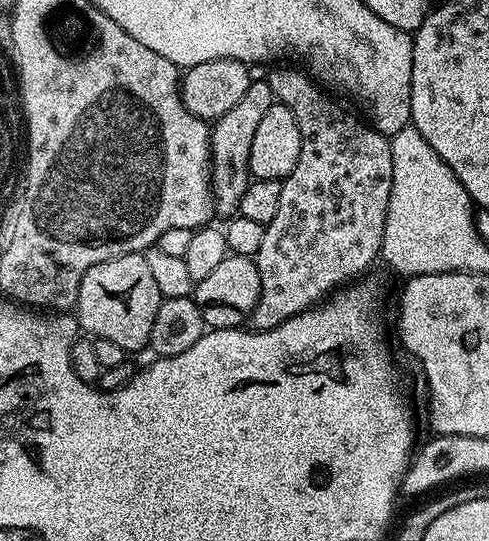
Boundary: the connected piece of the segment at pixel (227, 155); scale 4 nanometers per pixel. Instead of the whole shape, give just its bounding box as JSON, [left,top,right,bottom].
[209,81,275,216]

